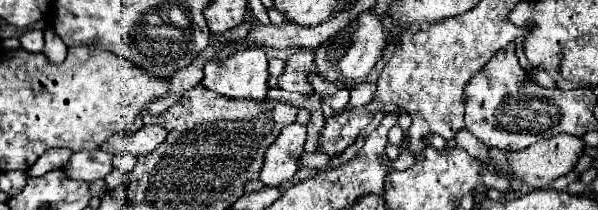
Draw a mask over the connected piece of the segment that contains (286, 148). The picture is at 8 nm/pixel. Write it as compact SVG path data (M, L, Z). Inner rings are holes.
M294 122L284 128L276 142L270 144L270 148L266 150L264 166L260 172L260 180L264 186L280 186L282 182L294 178L300 168L300 158L304 154L304 142L306 126Z

